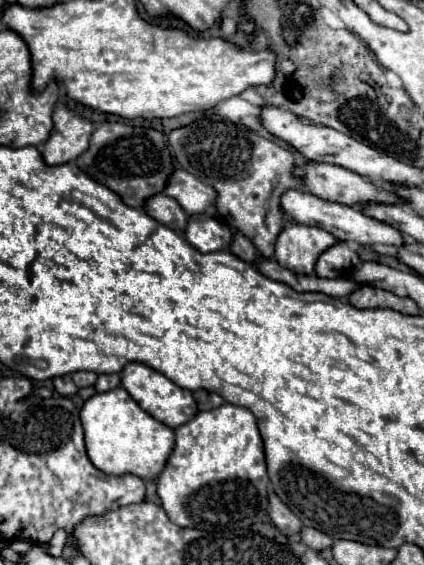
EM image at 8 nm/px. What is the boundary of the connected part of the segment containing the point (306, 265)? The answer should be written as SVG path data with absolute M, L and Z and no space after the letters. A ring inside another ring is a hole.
M289 223L277 237L275 259L295 273L309 275L313 273L317 257L335 243L337 239L319 227Z

